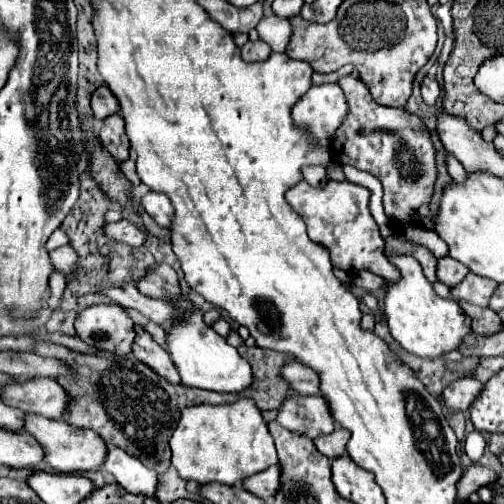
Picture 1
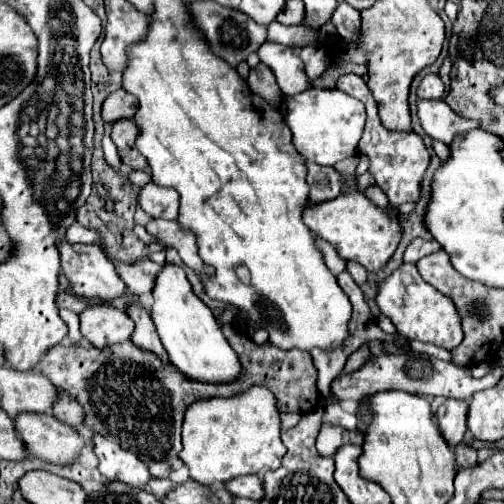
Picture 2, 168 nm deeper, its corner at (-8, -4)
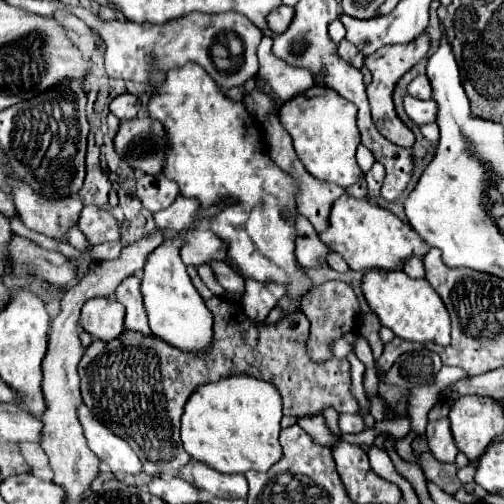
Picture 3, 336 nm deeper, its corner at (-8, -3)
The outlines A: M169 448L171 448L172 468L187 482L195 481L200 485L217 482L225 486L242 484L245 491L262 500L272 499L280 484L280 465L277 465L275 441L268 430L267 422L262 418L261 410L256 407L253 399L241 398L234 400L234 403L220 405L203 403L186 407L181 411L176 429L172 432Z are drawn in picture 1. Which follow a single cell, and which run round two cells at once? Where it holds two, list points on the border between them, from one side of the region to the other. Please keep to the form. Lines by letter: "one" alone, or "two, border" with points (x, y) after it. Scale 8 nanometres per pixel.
A: two, border (276, 465), (268, 466), (247, 476), (241, 483)

